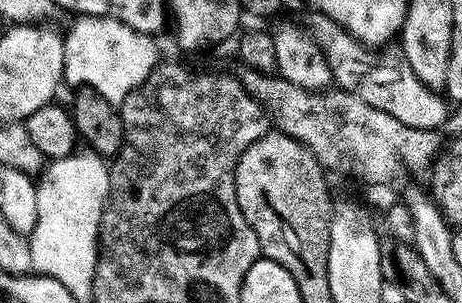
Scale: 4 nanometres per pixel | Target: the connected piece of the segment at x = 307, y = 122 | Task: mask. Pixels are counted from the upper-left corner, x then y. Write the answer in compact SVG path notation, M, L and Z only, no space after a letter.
M245 71L242 83L255 100L270 113L275 127L290 138L302 142L316 156L318 163L332 170L335 164L349 168L356 176L372 184L388 184L400 172L400 160L412 172L429 167L440 156L441 133L435 128L418 130L390 118L386 110L362 102L352 92L325 90L307 92L286 82L278 74Z

